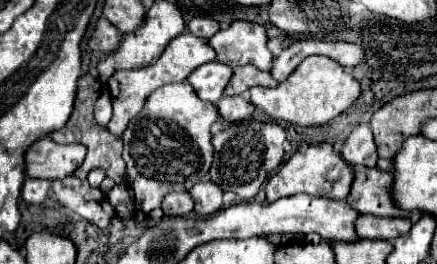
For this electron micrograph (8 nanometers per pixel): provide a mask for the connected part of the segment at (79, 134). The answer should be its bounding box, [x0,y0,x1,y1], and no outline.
[48,73,126,183]

